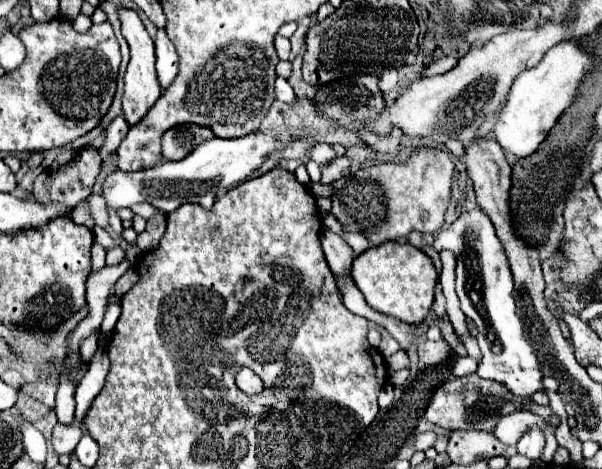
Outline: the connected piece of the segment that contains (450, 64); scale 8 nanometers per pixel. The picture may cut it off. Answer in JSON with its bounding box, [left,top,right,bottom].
[423,57,457,77]

